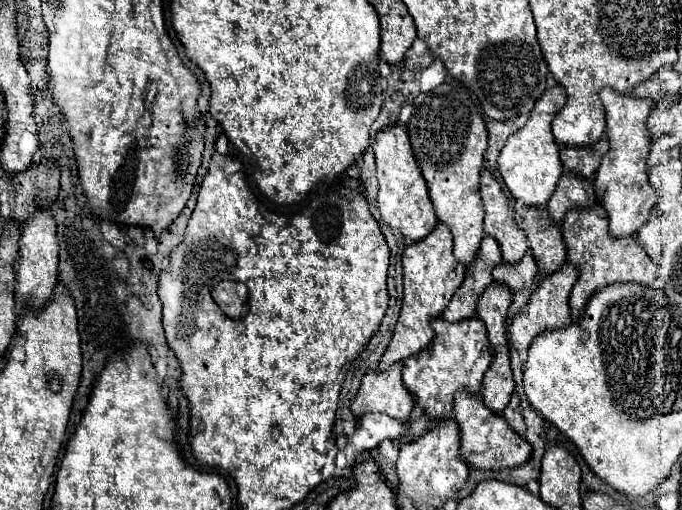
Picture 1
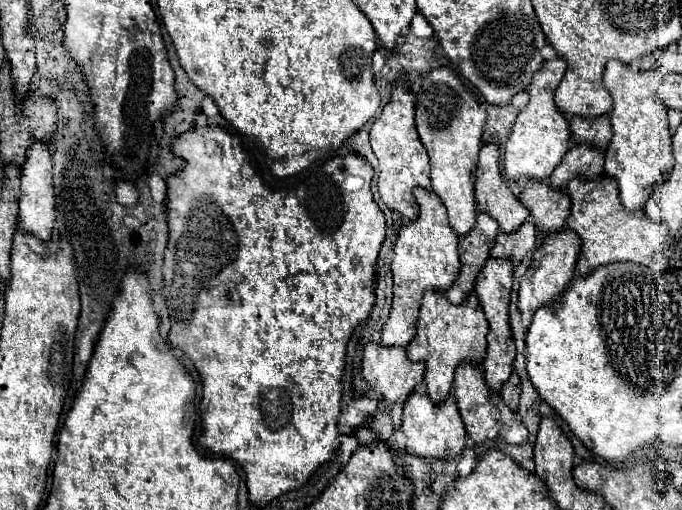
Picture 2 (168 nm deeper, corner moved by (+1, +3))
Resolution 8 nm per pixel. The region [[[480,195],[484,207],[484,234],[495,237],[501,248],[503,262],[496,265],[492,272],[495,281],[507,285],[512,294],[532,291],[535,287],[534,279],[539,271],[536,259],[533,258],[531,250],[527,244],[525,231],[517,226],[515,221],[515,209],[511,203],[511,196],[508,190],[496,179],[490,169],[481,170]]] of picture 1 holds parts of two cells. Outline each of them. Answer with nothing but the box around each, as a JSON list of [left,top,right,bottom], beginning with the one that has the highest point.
[[480,169,529,263],[492,250,539,294]]

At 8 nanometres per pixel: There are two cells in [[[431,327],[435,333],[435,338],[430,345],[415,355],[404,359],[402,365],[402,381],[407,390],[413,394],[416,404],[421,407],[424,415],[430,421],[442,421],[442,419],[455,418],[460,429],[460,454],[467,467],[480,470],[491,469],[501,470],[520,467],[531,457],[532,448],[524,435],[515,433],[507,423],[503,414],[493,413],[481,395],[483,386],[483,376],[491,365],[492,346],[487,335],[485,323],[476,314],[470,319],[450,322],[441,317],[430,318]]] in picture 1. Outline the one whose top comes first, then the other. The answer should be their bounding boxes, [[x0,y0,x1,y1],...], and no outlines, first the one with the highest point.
[[402,314,492,421],[453,389,532,470]]

